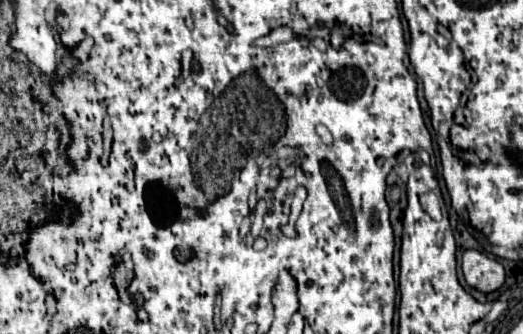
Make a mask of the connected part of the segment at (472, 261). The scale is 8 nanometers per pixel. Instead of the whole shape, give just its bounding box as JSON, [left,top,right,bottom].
[461,249,505,293]

